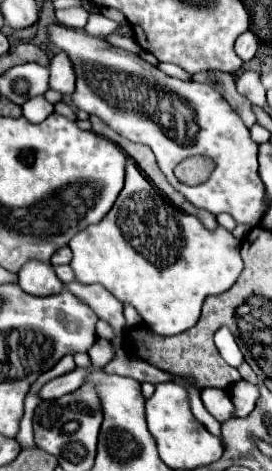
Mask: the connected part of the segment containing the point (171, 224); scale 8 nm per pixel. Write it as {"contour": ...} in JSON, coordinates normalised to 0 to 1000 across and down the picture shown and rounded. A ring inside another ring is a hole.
{"contour":[[[482,338],[467,342],[460,397],[438,410],[415,444],[379,469],[290,490],[254,512],[254,524],[268,533],[261,567],[276,575],[276,592],[298,601],[371,601],[415,626],[430,626],[430,635],[482,643],[526,673],[533,690],[577,711],[643,711],[710,694],[732,682],[754,631],[805,626],[857,609],[893,575],[893,554],[879,541],[886,512],[820,482],[768,490],[724,461],[651,444],[614,418],[592,414],[577,397],[533,380]]]}

